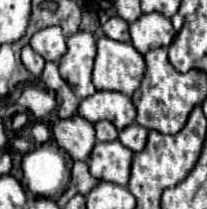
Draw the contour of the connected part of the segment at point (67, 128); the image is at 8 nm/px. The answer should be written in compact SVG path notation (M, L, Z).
M79 115L71 119L59 119L53 125L53 137L57 145L65 149L75 161L87 161L97 143L93 125Z

